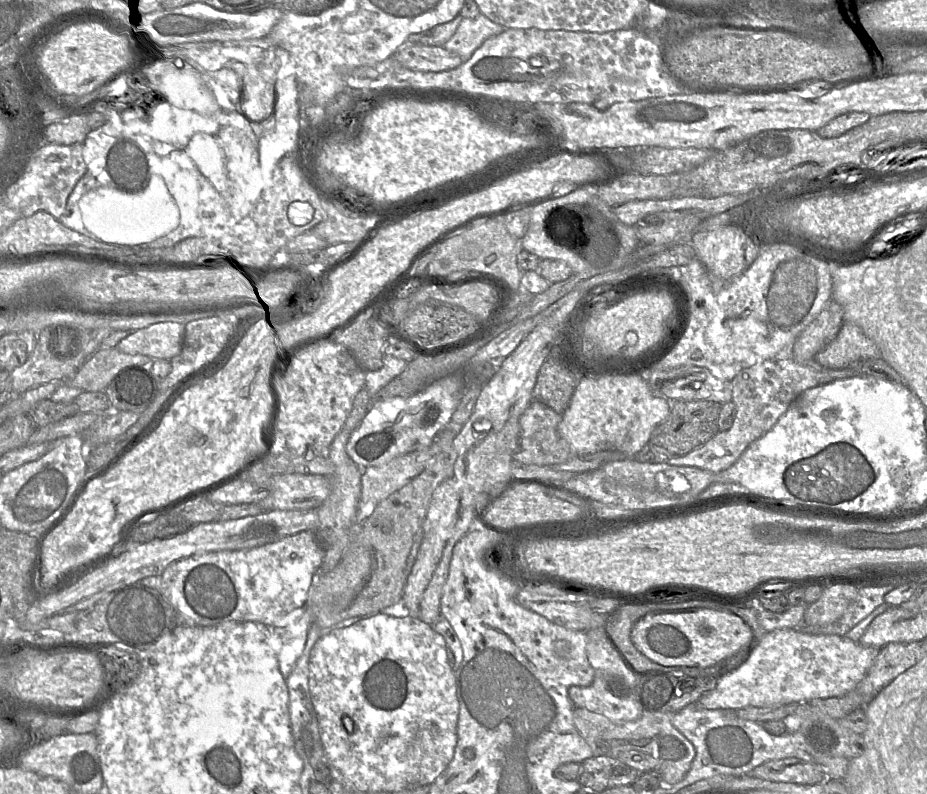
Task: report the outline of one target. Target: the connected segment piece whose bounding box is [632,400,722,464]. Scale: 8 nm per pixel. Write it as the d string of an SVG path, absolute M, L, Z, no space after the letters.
M714 400L672 402L669 416L653 430L649 443L632 458L642 463L668 463L672 456L683 456L701 447L719 432L721 406Z

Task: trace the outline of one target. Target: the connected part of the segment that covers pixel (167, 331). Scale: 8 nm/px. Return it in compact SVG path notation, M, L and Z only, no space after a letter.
M174 322L156 323L128 333L117 345L126 354L170 361L182 349L185 327Z

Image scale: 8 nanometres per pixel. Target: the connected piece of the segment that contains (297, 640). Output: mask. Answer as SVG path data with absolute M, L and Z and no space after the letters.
M307 607L297 608L270 628L271 647L277 655L281 673L287 677L305 649L312 616Z

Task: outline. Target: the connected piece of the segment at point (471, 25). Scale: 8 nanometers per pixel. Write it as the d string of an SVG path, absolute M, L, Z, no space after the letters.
M482 13L475 18L462 18L457 30L444 47L456 53L465 62L485 40L500 34L504 29Z

